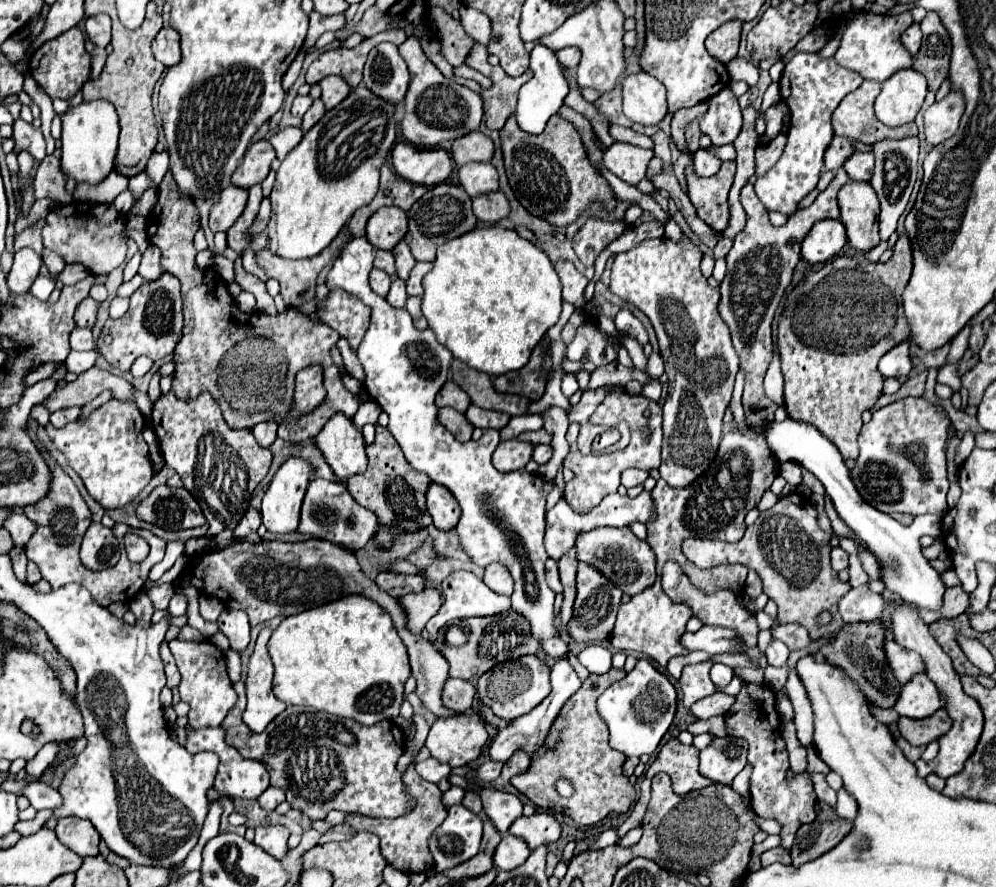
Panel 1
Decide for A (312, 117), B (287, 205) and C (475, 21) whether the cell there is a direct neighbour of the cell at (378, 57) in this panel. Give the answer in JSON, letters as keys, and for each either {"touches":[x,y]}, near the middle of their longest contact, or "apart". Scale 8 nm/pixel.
{"A":"apart","B":{"touches":[378,95]},"C":"apart"}

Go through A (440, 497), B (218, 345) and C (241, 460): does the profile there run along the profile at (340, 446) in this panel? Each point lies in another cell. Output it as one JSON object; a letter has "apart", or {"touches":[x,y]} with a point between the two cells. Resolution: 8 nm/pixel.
{"A":"apart","B":{"touches":[331,417]},"C":"apart"}

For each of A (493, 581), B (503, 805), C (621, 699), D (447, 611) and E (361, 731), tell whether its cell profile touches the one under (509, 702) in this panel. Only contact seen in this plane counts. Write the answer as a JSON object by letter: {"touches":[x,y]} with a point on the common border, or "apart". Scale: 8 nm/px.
{"A":"apart","B":"apart","C":"apart","D":"apart","E":"apart"}

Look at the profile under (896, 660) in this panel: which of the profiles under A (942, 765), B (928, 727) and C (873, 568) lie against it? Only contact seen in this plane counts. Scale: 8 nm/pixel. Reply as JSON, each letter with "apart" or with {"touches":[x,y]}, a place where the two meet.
{"A":{"touches":[912,651]},"B":"apart","C":"apart"}

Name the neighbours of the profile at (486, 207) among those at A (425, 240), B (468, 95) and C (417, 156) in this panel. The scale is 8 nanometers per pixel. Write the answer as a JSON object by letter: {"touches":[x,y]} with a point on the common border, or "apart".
{"A":{"touches":[473,210]},"B":"apart","C":"apart"}

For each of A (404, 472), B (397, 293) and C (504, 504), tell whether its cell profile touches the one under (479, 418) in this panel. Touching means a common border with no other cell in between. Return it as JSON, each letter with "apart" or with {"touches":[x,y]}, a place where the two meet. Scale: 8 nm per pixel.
{"A":"apart","B":"apart","C":{"touches":[491,427]}}

